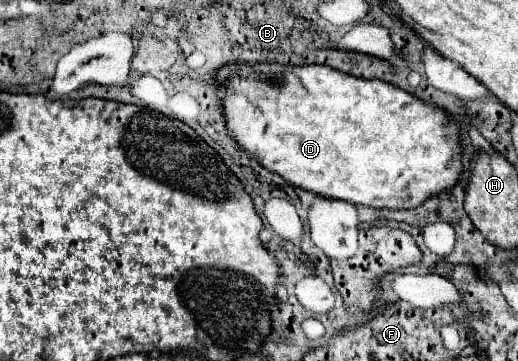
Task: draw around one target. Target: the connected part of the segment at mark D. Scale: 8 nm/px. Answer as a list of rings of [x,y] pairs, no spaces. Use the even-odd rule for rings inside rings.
[[[231,63],[223,65],[217,73],[217,83],[225,89],[221,107],[225,117],[225,129],[227,135],[251,157],[257,159],[267,171],[273,171],[281,175],[287,183],[301,187],[305,191],[317,193],[321,197],[329,199],[341,199],[355,205],[369,205],[375,209],[411,209],[419,205],[419,201],[425,201],[431,197],[431,193],[439,193],[439,189],[447,189],[447,185],[455,185],[455,181],[461,175],[461,145],[459,145],[459,125],[439,107],[427,105],[421,99],[405,93],[399,87],[393,87],[391,83],[379,81],[379,79],[361,79],[347,73],[341,73],[337,69],[331,69],[327,65],[281,65],[281,63]]]

